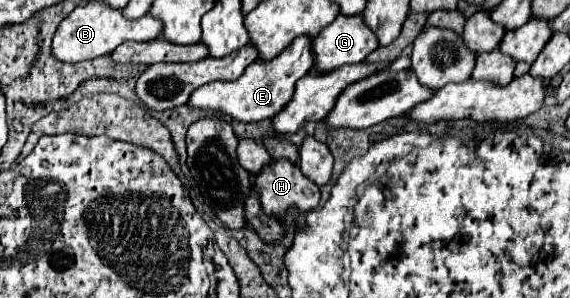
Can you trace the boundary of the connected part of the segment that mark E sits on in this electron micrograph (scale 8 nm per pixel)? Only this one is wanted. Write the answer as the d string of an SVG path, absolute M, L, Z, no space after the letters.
M301 35L277 57L269 61L263 61L263 59L253 61L239 79L215 81L195 89L187 105L221 111L231 115L237 121L247 121L247 123L269 119L269 117L275 117L291 101L297 79L301 79L309 71L311 71L311 37Z

